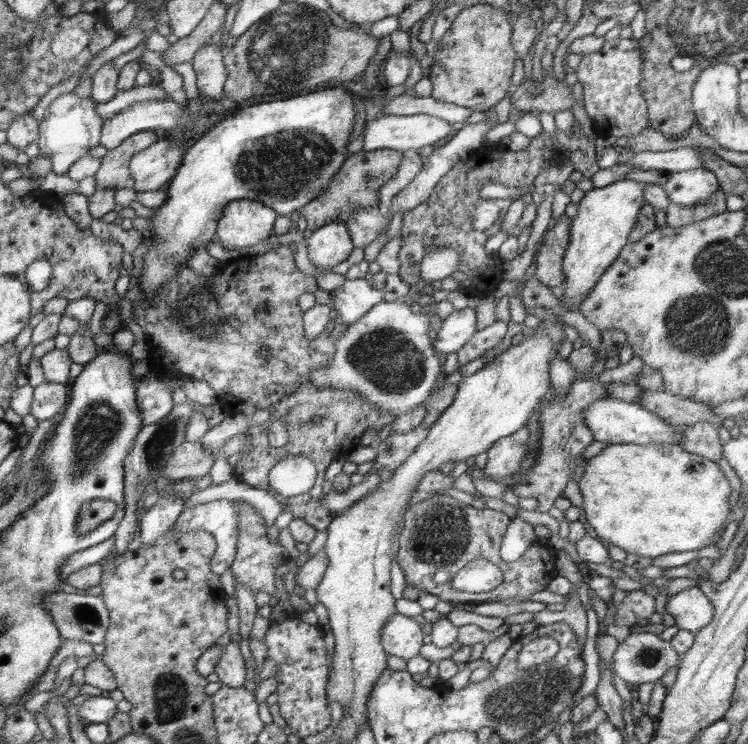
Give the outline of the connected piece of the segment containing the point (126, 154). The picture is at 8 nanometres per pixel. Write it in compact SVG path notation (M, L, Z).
M154 130L136 133L126 138L120 146L112 150L107 150L107 155L101 158L102 164L95 174L100 189L134 188L136 183L133 180L132 171L130 170L130 161L135 153L140 153L141 150L148 149L149 146L152 146L161 136L162 134Z

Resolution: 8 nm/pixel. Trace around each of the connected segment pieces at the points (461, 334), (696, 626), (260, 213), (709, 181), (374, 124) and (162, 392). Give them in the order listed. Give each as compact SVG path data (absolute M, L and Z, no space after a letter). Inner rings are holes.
M474 306L459 311L455 310L442 321L442 327L436 333L434 342L437 343L439 353L446 355L450 352L457 353L458 349L470 342L477 332Z
M698 586L674 594L665 610L675 618L676 627L693 633L708 626L716 614L711 600Z
M258 200L230 201L217 226L215 240L227 250L253 247L272 235L276 216L278 213L273 207Z
M698 167L684 172L675 172L666 179L663 189L670 202L680 206L692 206L712 196L720 189L716 174Z
M418 114L417 116L383 116L364 125L363 149L364 151L407 151L424 148L424 146L432 145L438 140L442 140L447 134L453 132L451 123L429 116L428 114Z
M164 376L158 379L138 379L137 402L144 418L144 426L150 426L150 424L164 420L174 408L172 406L172 394L164 386Z

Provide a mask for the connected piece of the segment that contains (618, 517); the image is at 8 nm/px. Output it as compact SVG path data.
M654 442L653 444L648 444L647 446L634 444L606 446L606 448L604 448L600 454L597 456L592 456L590 460L585 462L584 477L577 481L577 484L580 487L580 494L582 494L582 498L584 499L584 504L582 504L582 510L584 510L584 518L586 518L588 521L587 525L594 528L594 532L596 532L596 536L598 536L599 539L601 539L603 542L614 544L614 546L618 546L618 548L622 548L622 550L625 550L627 554L636 554L636 556L656 558L656 556L662 556L662 554L670 554L670 552L688 552L689 550L698 550L700 546L708 546L708 540L710 540L710 538L716 534L716 530L718 530L718 528L724 524L724 520L726 520L726 516L728 516L728 496L732 494L732 488L730 488L728 480L724 478L724 474L720 472L718 465L719 464L716 464L716 462L712 462L712 460L703 458L701 455L691 454L689 451L683 450L683 448L677 444L659 444L658 442Z

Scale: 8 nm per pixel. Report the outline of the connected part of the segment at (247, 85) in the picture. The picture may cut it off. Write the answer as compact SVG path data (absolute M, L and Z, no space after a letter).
M295 1L283 2L277 10L274 10L274 13L268 14L265 18L262 18L261 21L253 25L245 34L242 34L230 50L225 51L223 61L224 65L226 65L226 71L228 71L228 78L226 78L224 84L224 100L233 103L234 106L236 106L238 100L246 100L246 98L252 98L252 96L274 96L274 98L282 98L282 100L284 100L284 98L292 98L298 88L300 88L300 90L304 90L304 88L314 88L316 84L328 82L328 80L338 80L338 84L340 84L340 82L344 82L344 80L352 80L354 76L360 76L360 74L364 72L364 68L369 66L372 61L372 56L376 54L376 50L379 50L381 45L381 38L369 36L369 34L363 30L369 28L364 27L365 26L360 26L359 31L356 29L338 28L333 24L328 14L314 9L314 6L296 3Z

